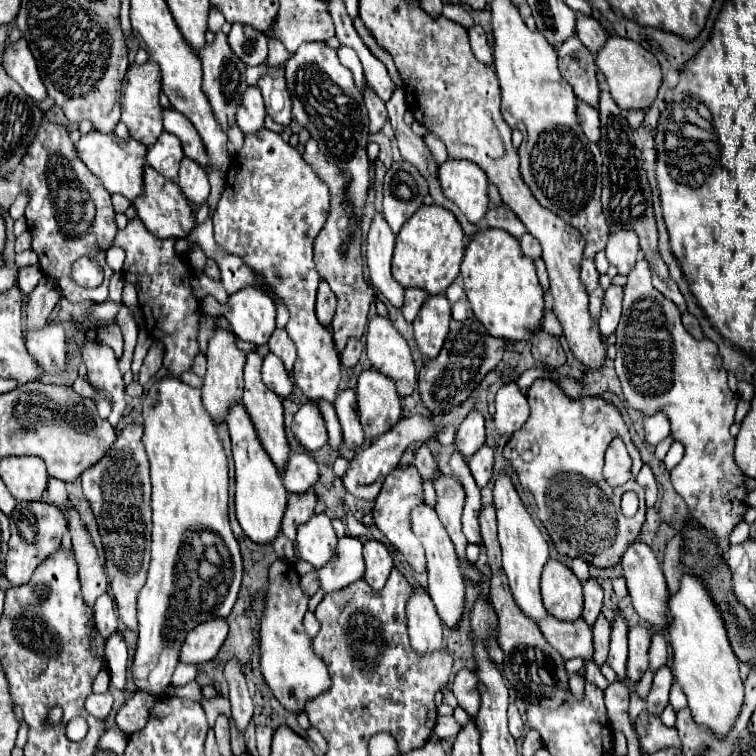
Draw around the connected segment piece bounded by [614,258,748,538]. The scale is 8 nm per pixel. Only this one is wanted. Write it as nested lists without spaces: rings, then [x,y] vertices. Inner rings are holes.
[[[640,258],[634,266],[634,272],[628,276],[628,284],[624,288],[624,310],[622,318],[616,326],[616,374],[622,384],[622,394],[626,402],[640,410],[644,416],[654,412],[664,412],[672,422],[672,438],[684,444],[684,458],[670,472],[674,490],[686,500],[690,514],[708,530],[716,532],[716,536],[728,538],[738,522],[742,522],[748,502],[746,502],[746,476],[734,464],[734,438],[730,434],[730,426],[734,424],[734,412],[738,404],[738,396],[728,388],[726,370],[722,368],[722,358],[718,354],[718,346],[708,340],[696,340],[686,332],[680,320],[680,312],[676,304],[666,300],[654,286],[650,278],[650,268],[644,258]]]

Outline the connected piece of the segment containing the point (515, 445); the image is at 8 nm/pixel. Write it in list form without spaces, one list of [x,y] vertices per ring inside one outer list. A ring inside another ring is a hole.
[[[538,378],[538,380],[534,380],[534,384],[532,384],[532,386],[530,386],[530,390],[528,390],[528,404],[530,404],[530,418],[526,420],[526,424],[524,424],[524,428],[520,428],[520,430],[518,430],[518,432],[516,432],[516,434],[514,434],[514,436],[512,436],[510,440],[508,440],[508,444],[506,444],[506,448],[504,448],[504,458],[506,458],[508,462],[510,462],[510,466],[512,466],[512,468],[514,468],[514,472],[518,474],[518,480],[520,480],[520,484],[522,484],[522,488],[524,488],[524,492],[526,492],[526,494],[528,494],[528,496],[532,498],[532,504],[534,504],[534,512],[536,512],[536,516],[538,516],[538,520],[540,520],[540,522],[544,524],[544,528],[548,530],[548,534],[550,534],[550,540],[552,540],[552,544],[556,546],[556,550],[558,550],[558,554],[564,554],[564,556],[568,556],[568,558],[582,558],[584,562],[588,562],[588,564],[592,564],[592,566],[596,566],[596,568],[612,568],[612,566],[616,566],[616,564],[618,564],[618,562],[622,560],[622,552],[626,552],[626,548],[628,548],[628,546],[630,546],[630,544],[632,544],[634,540],[638,540],[638,536],[640,536],[640,530],[642,530],[642,524],[644,524],[644,512],[646,512],[646,504],[644,504],[644,490],[642,490],[642,488],[640,488],[640,484],[638,484],[638,482],[634,480],[634,478],[636,478],[636,474],[640,472],[640,468],[642,468],[642,464],[644,464],[644,462],[640,460],[640,454],[638,454],[638,450],[636,450],[636,446],[634,446],[634,444],[632,444],[632,440],[630,440],[630,432],[628,432],[628,428],[626,428],[626,424],[624,424],[624,420],[622,420],[622,416],[620,416],[620,412],[618,412],[618,410],[616,410],[616,408],[612,406],[612,404],[608,404],[606,400],[602,400],[602,398],[576,398],[576,400],[574,400],[574,398],[570,398],[570,396],[566,396],[566,394],[562,392],[562,388],[560,388],[560,386],[556,384],[556,382],[552,382],[552,380],[546,380],[546,378]],[[616,436],[618,436],[618,438],[622,438],[622,442],[626,444],[626,448],[628,448],[628,452],[630,452],[630,456],[632,456],[632,462],[634,462],[634,466],[632,466],[632,476],[634,476],[634,478],[632,478],[630,482],[626,482],[624,486],[618,486],[618,488],[614,488],[614,486],[610,486],[610,484],[606,484],[606,480],[604,480],[604,476],[602,476],[602,466],[604,466],[604,450],[606,450],[606,446],[608,446],[608,444],[610,444],[610,442],[612,442],[612,440],[614,440]],[[626,490],[634,490],[634,492],[636,492],[636,494],[640,496],[640,508],[638,508],[638,512],[636,512],[636,516],[632,516],[632,518],[626,518],[626,516],[622,516],[622,510],[620,510],[620,498],[622,498],[622,494],[624,494]]]

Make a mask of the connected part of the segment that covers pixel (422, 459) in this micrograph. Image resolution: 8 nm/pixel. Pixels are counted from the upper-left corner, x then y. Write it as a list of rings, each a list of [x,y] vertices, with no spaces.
[[[422,444],[420,450],[416,452],[416,456],[412,460],[412,466],[420,472],[420,476],[424,480],[434,480],[434,472],[440,470],[436,460],[434,460],[434,456],[432,456],[432,452],[430,452],[430,448],[426,444]]]

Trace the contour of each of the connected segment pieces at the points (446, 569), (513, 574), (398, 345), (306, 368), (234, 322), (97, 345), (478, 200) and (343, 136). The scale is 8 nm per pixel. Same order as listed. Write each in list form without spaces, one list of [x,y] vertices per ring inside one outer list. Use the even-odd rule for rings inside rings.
[[[420,504],[418,508],[412,510],[412,526],[416,536],[420,538],[420,542],[424,544],[426,550],[426,560],[428,560],[428,594],[438,610],[438,616],[442,618],[442,622],[456,630],[460,628],[462,622],[462,612],[464,612],[464,578],[458,566],[458,558],[454,552],[454,544],[446,534],[446,528],[442,528],[442,522],[438,520],[438,514],[434,512],[434,508],[430,508],[428,504]]]
[[[504,470],[494,476],[494,508],[496,508],[496,520],[498,520],[500,546],[502,546],[502,562],[504,562],[504,572],[508,576],[510,590],[518,606],[538,622],[540,618],[548,616],[540,598],[540,574],[548,560],[548,542],[544,540],[532,516],[524,508],[510,476]]]
[[[376,316],[368,322],[366,354],[378,372],[394,380],[400,398],[412,394],[416,386],[416,368],[412,362],[412,352],[408,342],[398,334],[398,330],[388,318]]]
[[[262,128],[258,134],[250,134],[244,138],[242,150],[232,160],[226,174],[226,188],[218,200],[212,222],[214,222],[216,242],[226,252],[240,256],[246,266],[250,266],[256,274],[264,278],[266,290],[274,292],[288,306],[290,320],[286,324],[286,330],[297,349],[296,364],[292,370],[296,387],[312,402],[324,400],[332,404],[338,396],[340,358],[334,348],[331,330],[324,328],[318,322],[314,312],[316,290],[322,280],[314,264],[314,240],[326,224],[328,210],[330,210],[330,192],[326,184],[318,180],[318,176],[308,168],[308,164],[302,160],[300,152],[294,146],[290,146],[280,134]]]
[[[246,286],[246,288],[238,290],[236,294],[228,296],[228,300],[224,304],[220,304],[213,296],[206,296],[201,301],[201,309],[214,314],[214,316],[224,316],[230,322],[232,332],[240,340],[248,340],[248,342],[254,342],[258,346],[266,344],[270,334],[276,328],[276,308],[274,308],[274,302],[270,300],[270,296],[266,292],[262,292],[256,286]]]
[[[82,340],[82,362],[88,368],[88,378],[92,380],[92,384],[112,394],[114,408],[108,416],[108,422],[116,426],[126,406],[122,372],[118,370],[118,358],[100,340]]]
[[[446,160],[438,168],[438,180],[444,194],[466,214],[472,224],[478,224],[488,210],[488,178],[470,160]]]
[[[324,42],[302,44],[302,48],[286,60],[286,84],[292,96],[294,120],[304,126],[310,136],[318,142],[320,152],[330,164],[350,174],[348,198],[352,200],[354,212],[362,216],[362,208],[368,196],[368,132],[366,132],[366,106],[362,94],[356,90],[352,72],[340,64],[334,48]]]

